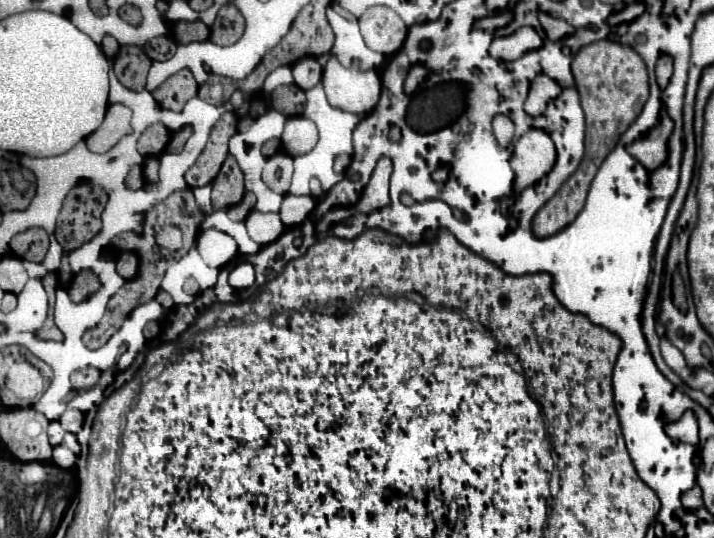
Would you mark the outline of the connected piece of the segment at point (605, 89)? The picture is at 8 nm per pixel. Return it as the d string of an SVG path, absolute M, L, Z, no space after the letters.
M597 41L575 55L571 69L585 111L585 157L579 169L571 175L571 183L591 183L603 159L639 117L649 97L647 67L633 49L613 41Z

